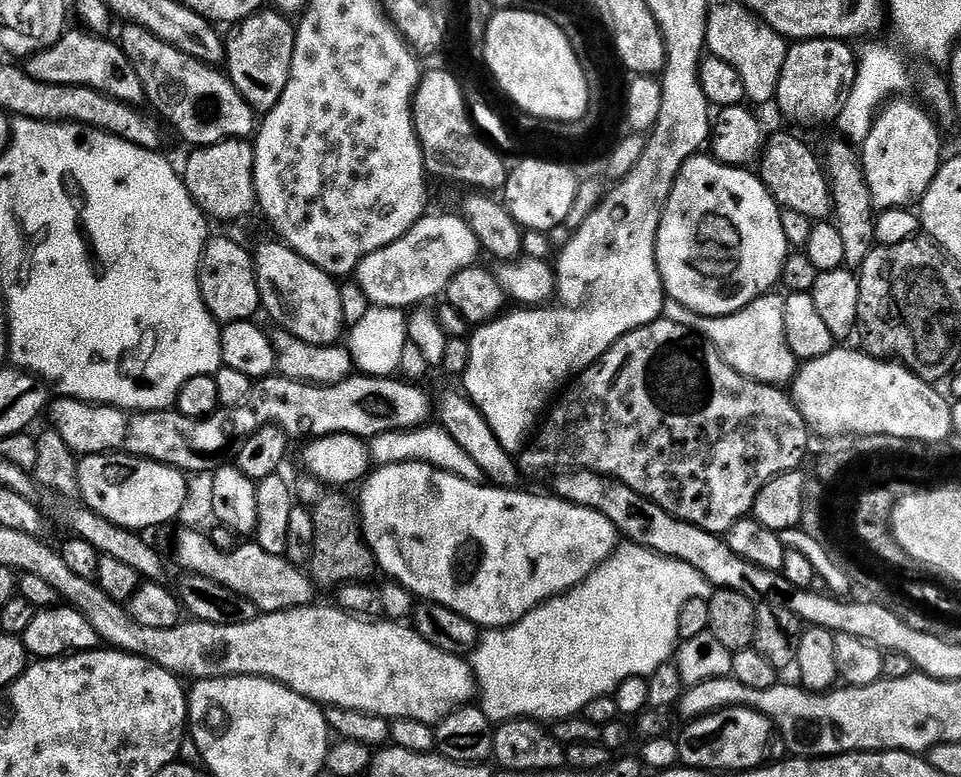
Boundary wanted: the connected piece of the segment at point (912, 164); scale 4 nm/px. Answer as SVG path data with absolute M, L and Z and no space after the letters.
M908 98L889 99L872 123L870 134L862 141L862 163L870 186L872 207L880 212L919 202L930 182L934 182L942 163L941 125L927 107L904 99Z

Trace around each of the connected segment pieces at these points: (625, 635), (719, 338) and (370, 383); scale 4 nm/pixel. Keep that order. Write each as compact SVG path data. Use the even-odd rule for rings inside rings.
M624 542L617 547L611 558L602 562L592 573L584 579L578 586L574 586L570 591L562 593L561 596L554 596L544 604L539 604L530 614L523 616L518 623L512 624L509 628L499 630L488 630L481 635L479 644L470 653L470 663L472 672L476 675L476 687L478 689L478 707L486 714L486 718L491 720L493 725L499 726L505 720L519 720L521 718L535 718L540 722L559 722L575 717L583 713L584 707L594 698L615 693L616 688L626 678L631 676L651 676L658 666L669 663L673 659L678 648L680 635L678 634L678 614L682 614L682 606L690 602L690 598L702 598L707 600L712 595L714 586L694 566L690 566L681 560L675 560L669 556L663 556L657 552L652 552L644 548L641 544Z
M776 295L759 296L757 300L729 316L699 316L698 313L691 312L686 306L682 306L677 300L668 300L664 306L663 315L669 320L699 332L713 348L720 351L720 356L725 362L734 370L738 370L738 374L757 380L759 384L784 386L796 375L798 361L786 340L785 297Z
M273 374L271 376L265 376L263 380L259 381L259 383L255 385L254 392L255 395L262 398L260 401L260 413L262 413L260 420L263 425L279 426L288 433L289 437L292 438L296 438L296 436L317 438L328 435L354 435L361 438L371 438L374 436L380 436L384 432L402 432L410 428L418 428L427 425L429 421L431 421L428 419L433 419L434 416L433 397L428 397L427 394L420 389L423 387L421 387L419 383L408 382L403 385L405 388L395 388L395 386L392 385L392 382L394 382L392 376L365 376L363 374L353 374L349 376L347 380L343 380L337 384L303 384L297 380L286 380L279 374Z

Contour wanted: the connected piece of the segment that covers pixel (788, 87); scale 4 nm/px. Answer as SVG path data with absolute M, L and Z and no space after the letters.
M818 39L808 42L796 42L789 47L786 54L786 66L782 68L782 78L778 82L775 107L780 107L780 112L792 124L820 124L835 117L839 113L842 102L850 94L856 81L857 53L852 52L853 45L842 40Z

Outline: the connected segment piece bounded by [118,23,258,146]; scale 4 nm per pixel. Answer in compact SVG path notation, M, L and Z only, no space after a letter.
M125 23L123 27L124 33L118 40L142 82L144 100L157 108L159 119L166 122L171 131L173 128L189 146L245 139L257 131L258 113L242 94L238 94L227 74L213 65L198 62L181 48L162 42L142 26Z

